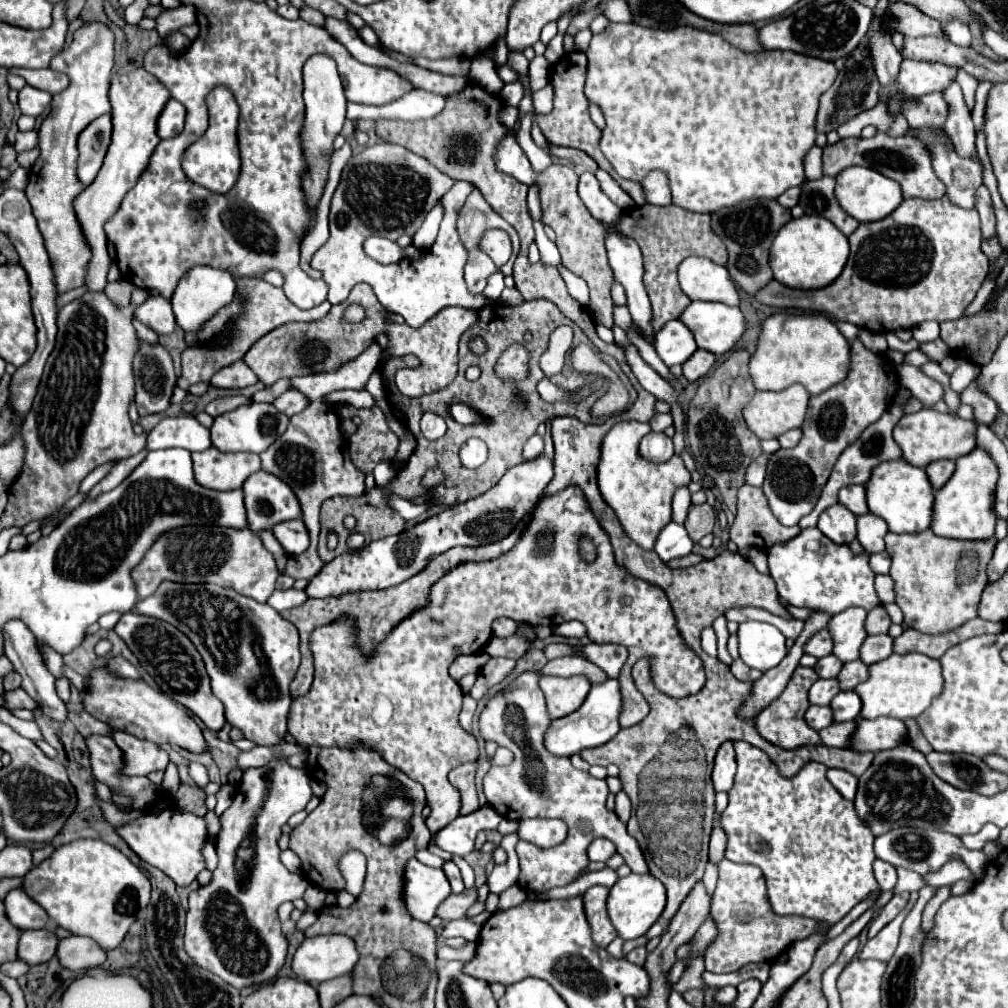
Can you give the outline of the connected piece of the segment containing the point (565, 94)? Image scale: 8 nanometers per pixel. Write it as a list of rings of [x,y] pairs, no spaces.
[[[571,51],[565,53],[555,65],[553,65],[553,73],[551,73],[551,83],[557,85],[554,87],[553,110],[547,117],[537,117],[537,123],[545,135],[545,139],[553,145],[565,145],[565,147],[575,147],[585,151],[589,157],[593,157],[597,161],[597,165],[601,169],[605,169],[607,173],[613,175],[613,179],[617,177],[617,183],[623,191],[627,191],[631,195],[631,199],[635,201],[637,207],[643,207],[645,195],[643,195],[643,187],[641,183],[633,183],[627,181],[623,177],[619,177],[615,173],[615,169],[611,167],[611,163],[605,159],[605,155],[599,149],[599,139],[601,139],[601,131],[597,129],[597,125],[591,121],[589,117],[589,101],[583,95],[583,83],[585,83],[585,67],[587,67],[587,57],[581,51]]]

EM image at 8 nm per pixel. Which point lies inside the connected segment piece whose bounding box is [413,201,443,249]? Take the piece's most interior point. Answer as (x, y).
(424, 238)

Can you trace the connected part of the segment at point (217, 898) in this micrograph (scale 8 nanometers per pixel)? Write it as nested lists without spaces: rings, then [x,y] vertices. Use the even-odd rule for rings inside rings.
[[[271,761],[269,767],[265,769],[243,771],[241,785],[237,785],[237,797],[233,797],[231,807],[225,809],[223,815],[219,817],[221,831],[215,839],[219,865],[213,871],[213,877],[207,885],[201,885],[199,889],[189,893],[189,911],[187,911],[187,923],[185,923],[185,951],[195,961],[197,967],[213,971],[213,975],[221,977],[225,983],[237,989],[273,981],[285,963],[287,939],[281,933],[277,907],[283,901],[303,897],[309,881],[301,873],[291,873],[281,863],[279,859],[281,849],[277,843],[281,837],[281,827],[287,825],[293,813],[303,811],[311,797],[313,797],[313,791],[311,791],[311,779],[307,771],[289,767],[285,761]],[[243,841],[251,841],[255,849],[255,855],[251,863],[247,863],[245,869],[237,867],[237,851],[241,849]]]

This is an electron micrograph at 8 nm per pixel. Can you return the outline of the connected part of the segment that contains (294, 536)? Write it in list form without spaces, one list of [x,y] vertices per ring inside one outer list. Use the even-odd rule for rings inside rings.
[[[301,519],[279,523],[273,527],[273,535],[289,555],[299,555],[309,547],[309,531]]]

